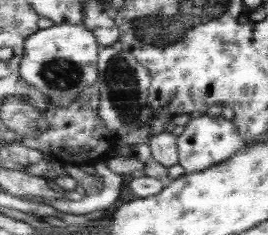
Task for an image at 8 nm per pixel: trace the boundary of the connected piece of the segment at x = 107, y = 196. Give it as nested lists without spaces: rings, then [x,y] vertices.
[[[97,163],[94,168],[102,177],[102,187],[95,194],[86,194],[81,200],[58,198],[49,202],[58,211],[68,214],[88,214],[94,210],[103,210],[120,202],[120,194],[124,188],[124,175],[108,169],[106,163]]]

